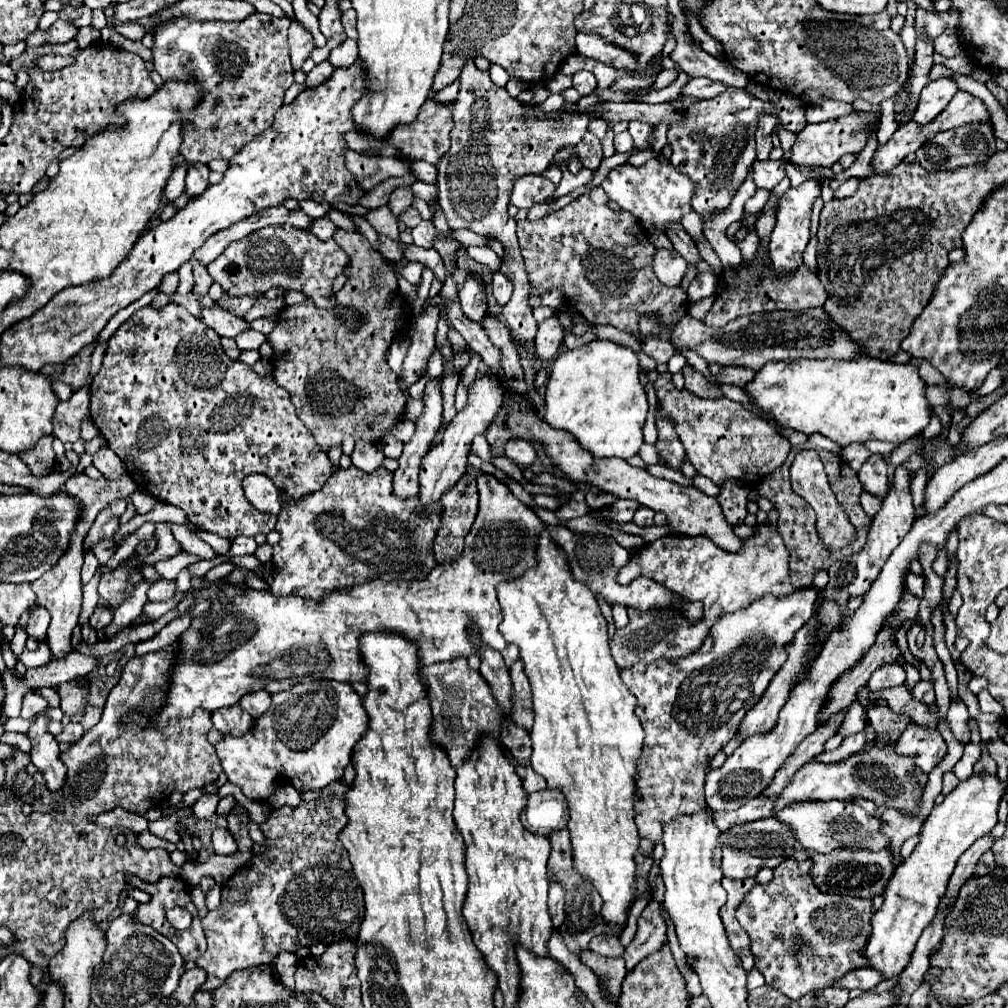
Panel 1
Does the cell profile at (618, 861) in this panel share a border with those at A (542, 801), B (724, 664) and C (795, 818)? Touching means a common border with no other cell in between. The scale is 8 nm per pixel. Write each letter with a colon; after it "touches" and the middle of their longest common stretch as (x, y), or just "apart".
A: touches (565, 800)
B: touches (640, 752)
C: apart

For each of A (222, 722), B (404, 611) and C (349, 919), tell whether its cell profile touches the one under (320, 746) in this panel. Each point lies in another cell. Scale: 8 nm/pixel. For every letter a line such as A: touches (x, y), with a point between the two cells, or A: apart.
A: touches (240, 735)
B: touches (312, 680)
C: touches (320, 788)

